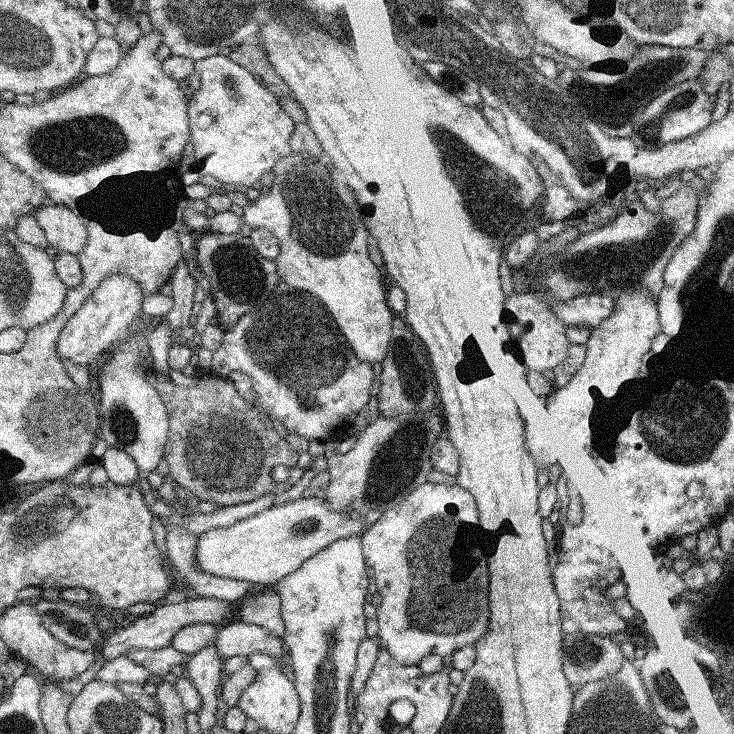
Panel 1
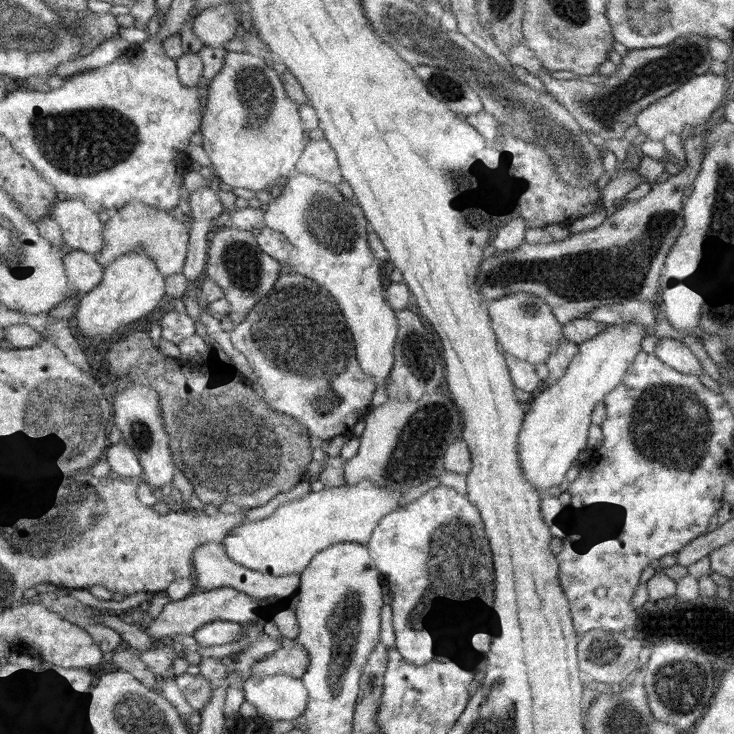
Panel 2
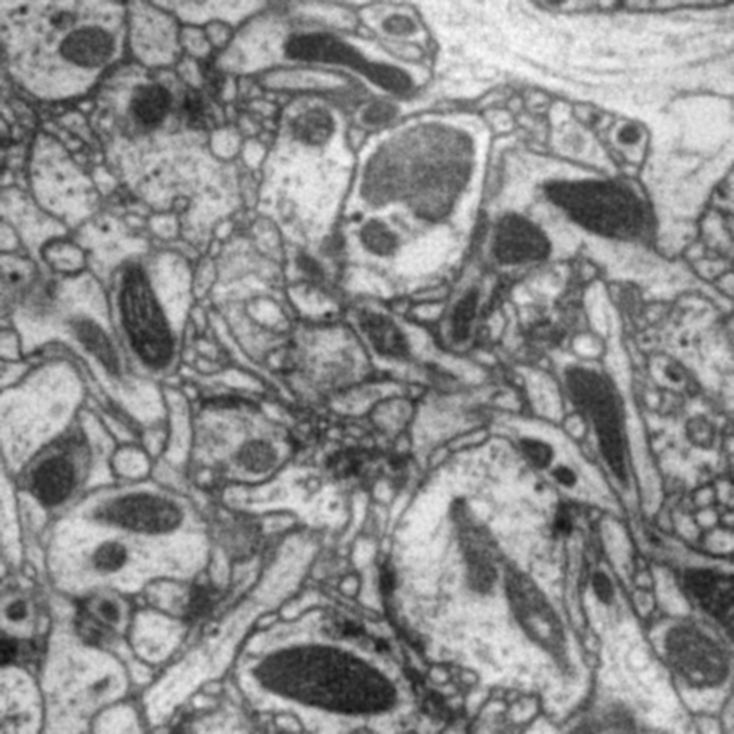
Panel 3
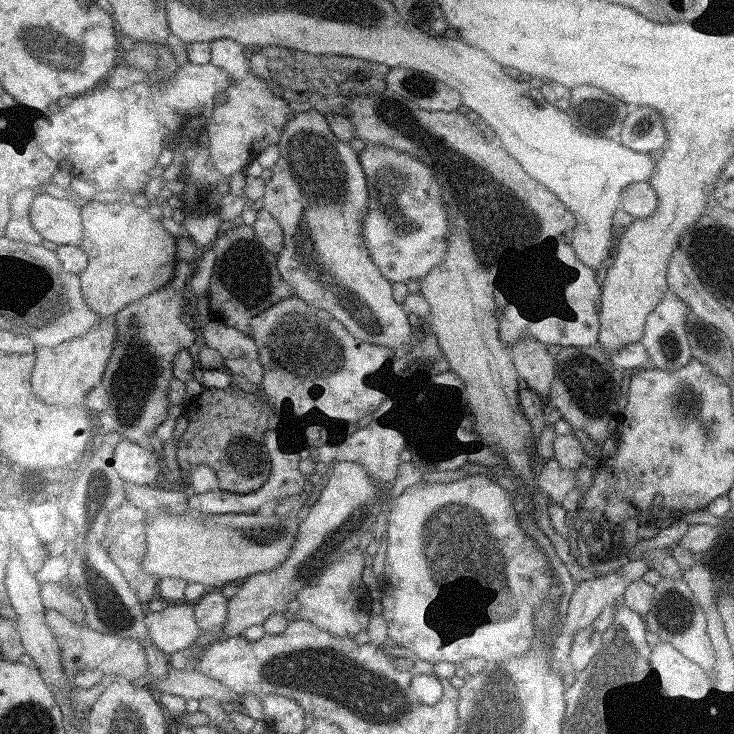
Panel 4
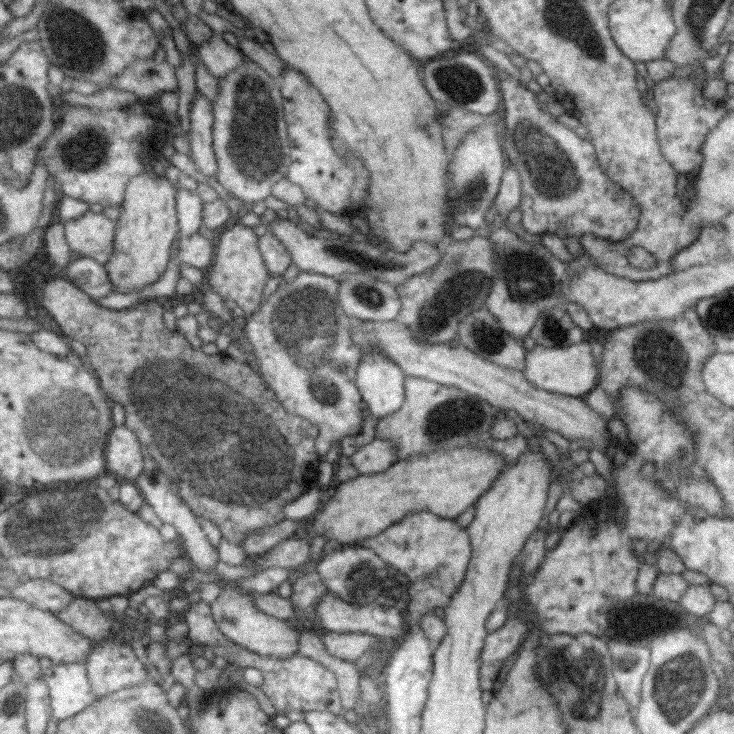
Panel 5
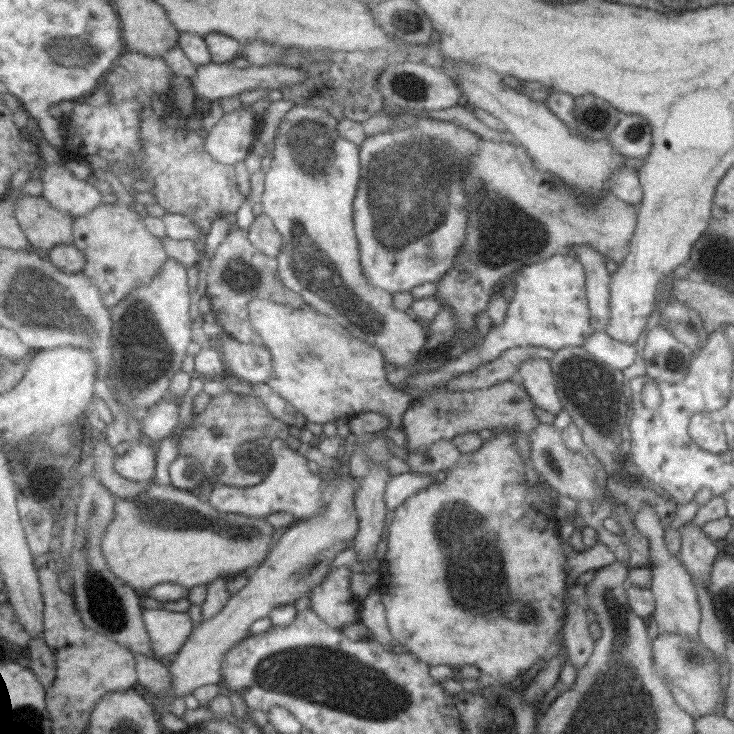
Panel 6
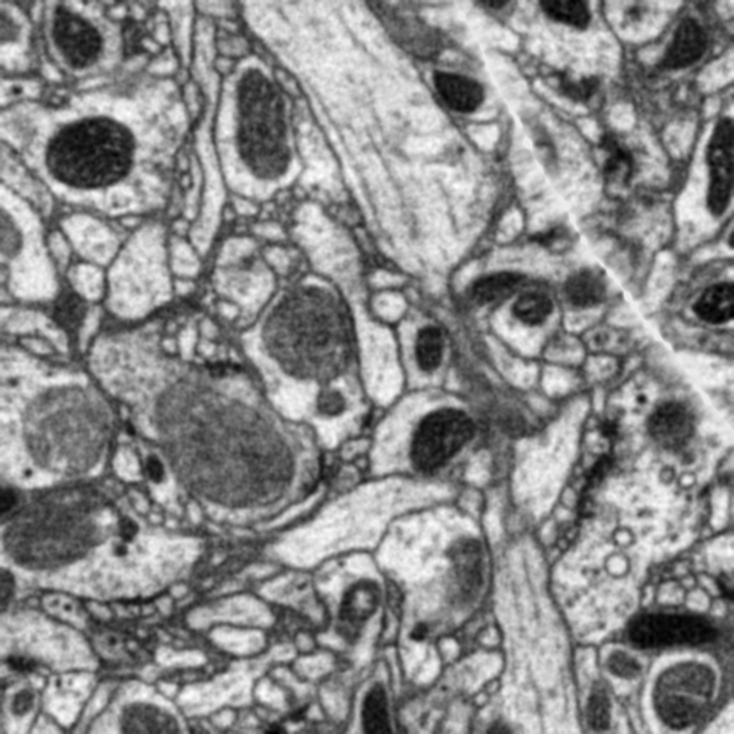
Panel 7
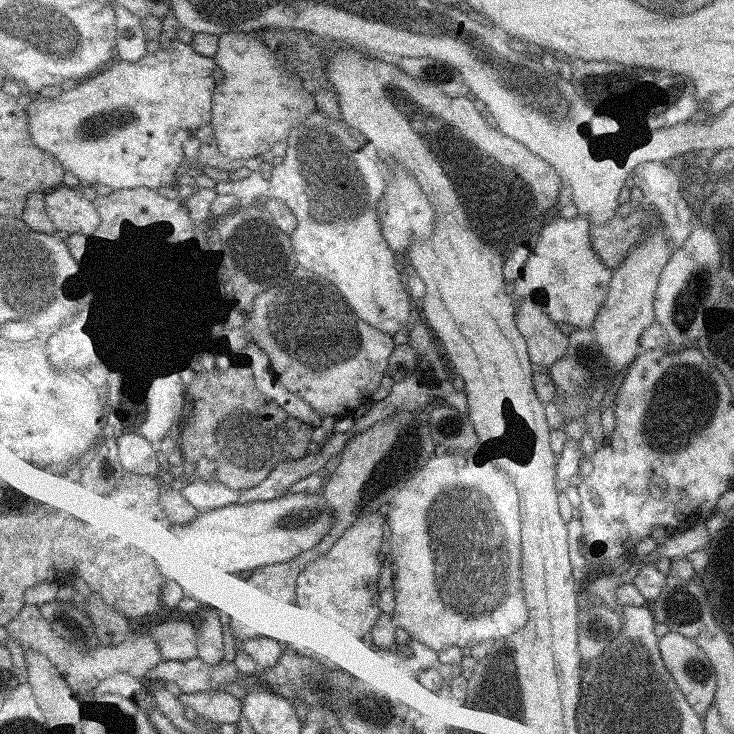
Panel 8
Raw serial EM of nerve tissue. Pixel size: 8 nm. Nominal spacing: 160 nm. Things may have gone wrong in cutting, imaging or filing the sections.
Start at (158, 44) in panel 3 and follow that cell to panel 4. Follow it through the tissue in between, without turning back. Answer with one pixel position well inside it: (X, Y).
(140, 11)

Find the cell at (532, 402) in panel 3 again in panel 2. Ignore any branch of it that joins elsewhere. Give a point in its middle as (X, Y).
(524, 325)

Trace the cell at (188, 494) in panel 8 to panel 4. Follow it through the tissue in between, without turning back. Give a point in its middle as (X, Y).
(286, 481)

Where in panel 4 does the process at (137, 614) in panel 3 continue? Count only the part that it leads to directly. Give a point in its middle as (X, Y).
(175, 629)

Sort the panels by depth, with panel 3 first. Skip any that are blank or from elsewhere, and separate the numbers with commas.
3, 6, 4, 8, 1, 2, 7, 5

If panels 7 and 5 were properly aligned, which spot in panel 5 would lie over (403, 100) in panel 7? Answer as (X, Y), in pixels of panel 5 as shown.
(399, 93)

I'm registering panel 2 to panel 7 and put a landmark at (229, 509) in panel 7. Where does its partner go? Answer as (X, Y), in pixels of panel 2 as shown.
(225, 502)

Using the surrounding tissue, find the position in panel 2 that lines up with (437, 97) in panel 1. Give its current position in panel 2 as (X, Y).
(423, 104)

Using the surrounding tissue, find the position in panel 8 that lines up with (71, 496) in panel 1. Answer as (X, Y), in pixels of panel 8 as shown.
(85, 481)

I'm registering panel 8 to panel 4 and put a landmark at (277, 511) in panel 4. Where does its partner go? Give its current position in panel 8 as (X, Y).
(283, 499)

